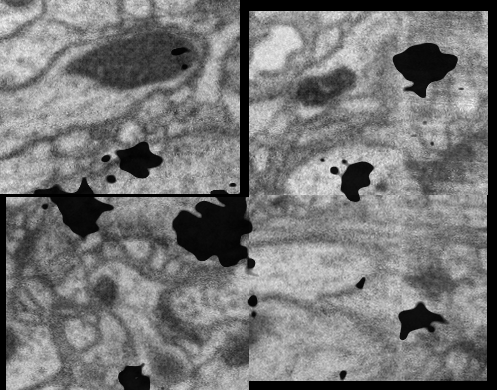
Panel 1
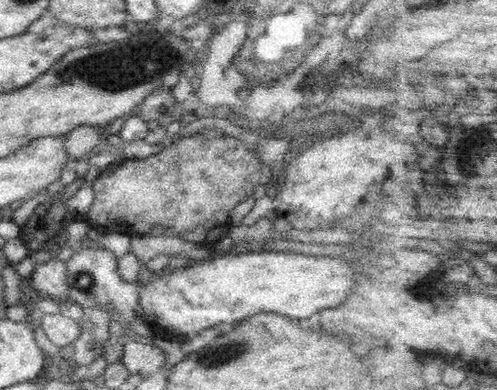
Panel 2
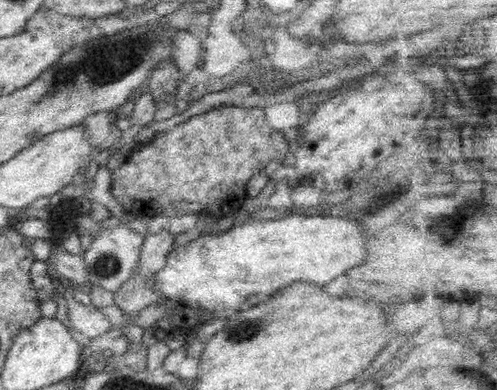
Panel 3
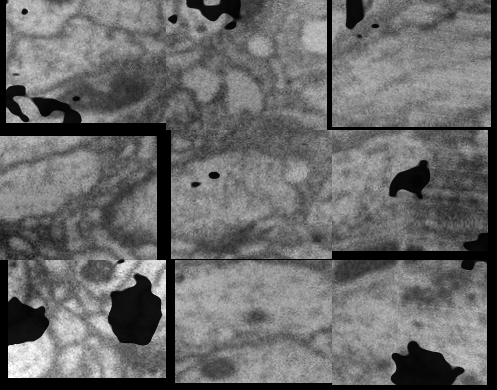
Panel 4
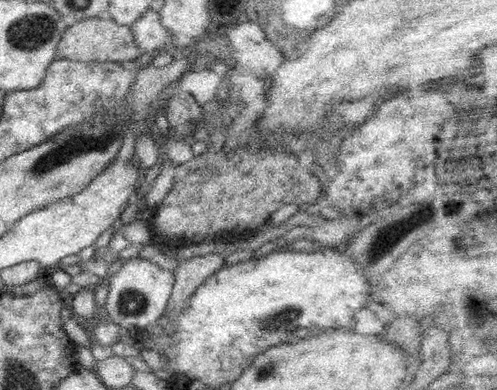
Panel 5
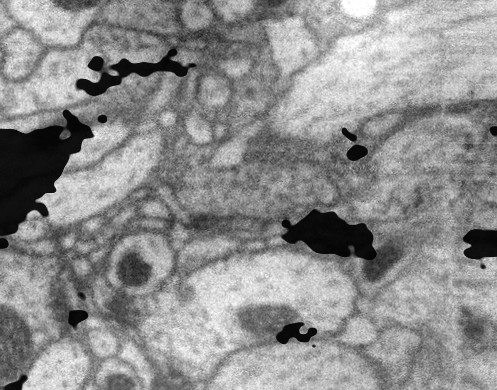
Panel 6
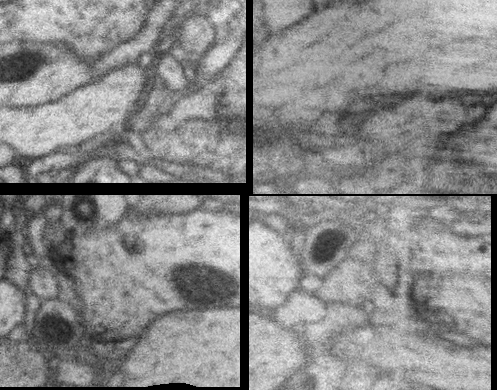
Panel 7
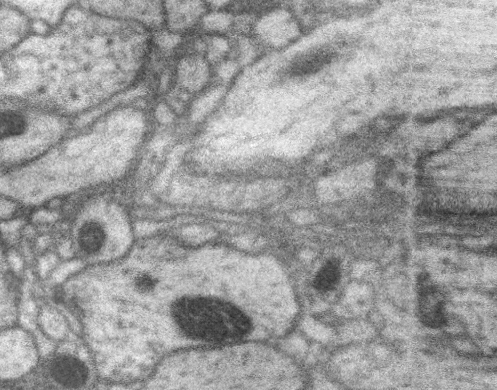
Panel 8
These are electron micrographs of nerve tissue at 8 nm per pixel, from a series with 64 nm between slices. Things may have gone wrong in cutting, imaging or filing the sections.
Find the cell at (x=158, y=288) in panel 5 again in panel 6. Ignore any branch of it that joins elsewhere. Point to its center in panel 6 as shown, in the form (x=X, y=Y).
(x=139, y=263)

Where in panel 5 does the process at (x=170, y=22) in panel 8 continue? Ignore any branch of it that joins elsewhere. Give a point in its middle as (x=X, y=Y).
(x=149, y=32)

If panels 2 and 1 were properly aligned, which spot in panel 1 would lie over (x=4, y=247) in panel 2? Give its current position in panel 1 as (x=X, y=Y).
(x=21, y=250)

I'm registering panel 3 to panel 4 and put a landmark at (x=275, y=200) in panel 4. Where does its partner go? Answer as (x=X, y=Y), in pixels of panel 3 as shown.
(x=269, y=151)

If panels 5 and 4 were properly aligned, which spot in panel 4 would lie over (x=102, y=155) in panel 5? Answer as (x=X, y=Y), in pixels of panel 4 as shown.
(x=104, y=118)

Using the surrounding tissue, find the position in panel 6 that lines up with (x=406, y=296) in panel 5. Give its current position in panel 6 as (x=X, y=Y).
(x=404, y=311)

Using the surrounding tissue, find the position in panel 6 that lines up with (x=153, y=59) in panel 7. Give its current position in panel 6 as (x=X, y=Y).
(x=177, y=115)

